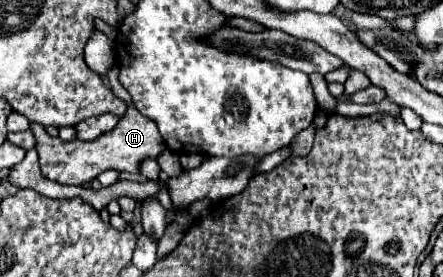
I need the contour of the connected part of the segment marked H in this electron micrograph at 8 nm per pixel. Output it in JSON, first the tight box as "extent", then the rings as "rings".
{"extent":[31,69,165,185],"rings":[[[113,69],[107,77],[109,77],[109,83],[111,83],[111,91],[127,103],[127,111],[119,119],[119,123],[113,127],[113,131],[103,133],[101,137],[97,137],[93,141],[73,139],[73,141],[65,143],[59,137],[47,135],[47,131],[41,125],[31,125],[31,131],[35,133],[35,139],[37,139],[37,153],[39,153],[41,173],[47,179],[57,181],[61,185],[77,185],[77,175],[101,175],[103,171],[109,171],[109,169],[137,173],[137,167],[143,159],[147,159],[147,157],[157,159],[157,155],[161,155],[161,151],[165,149],[165,143],[161,139],[161,133],[157,131],[157,125],[151,119],[145,119],[135,109],[135,105],[133,105],[131,97],[127,95],[125,87],[121,87],[121,83],[117,79],[117,69]]]}

